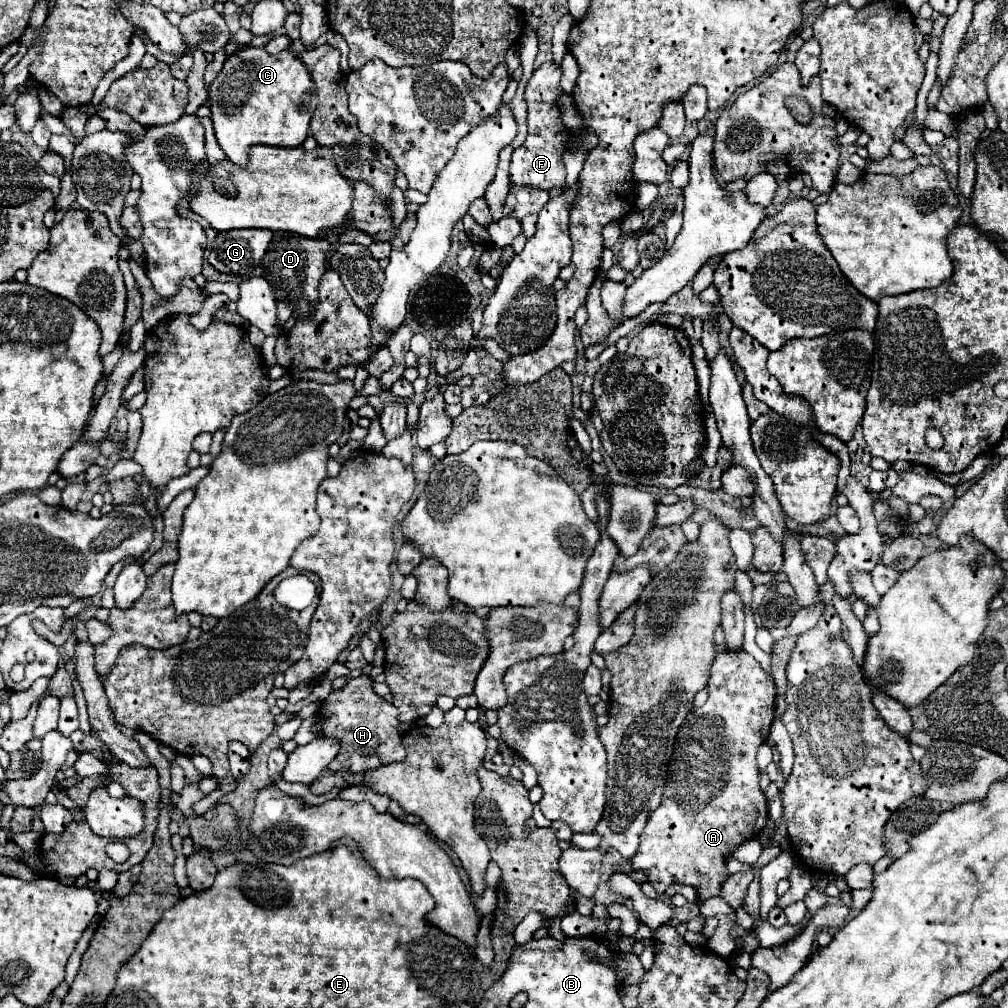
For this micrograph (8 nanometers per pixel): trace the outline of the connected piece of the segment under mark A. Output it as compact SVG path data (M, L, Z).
M719 651L707 683L709 699L703 707L693 709L683 727L677 731L673 757L667 769L661 805L649 817L639 849L631 859L633 871L645 871L647 883L663 895L671 883L689 885L697 891L697 903L721 893L729 877L727 859L745 841L755 839L767 825L767 799L759 789L759 767L755 761L757 747L767 741L769 727L775 719L775 683L747 651Z

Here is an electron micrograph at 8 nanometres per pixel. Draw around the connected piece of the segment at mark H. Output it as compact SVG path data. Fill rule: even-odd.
M371 677L351 679L343 689L333 691L321 703L319 717L323 721L323 735L337 737L341 741L341 751L329 765L331 771L373 771L381 765L399 763L405 757L403 741L397 731L397 709L393 703L387 703L383 697L375 695L371 685Z

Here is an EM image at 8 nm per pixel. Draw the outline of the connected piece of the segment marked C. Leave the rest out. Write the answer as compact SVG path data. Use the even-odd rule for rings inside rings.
M245 47L225 61L209 89L209 105L221 149L227 159L245 167L251 145L299 147L307 139L317 93L309 69L295 53L267 55L261 47Z

